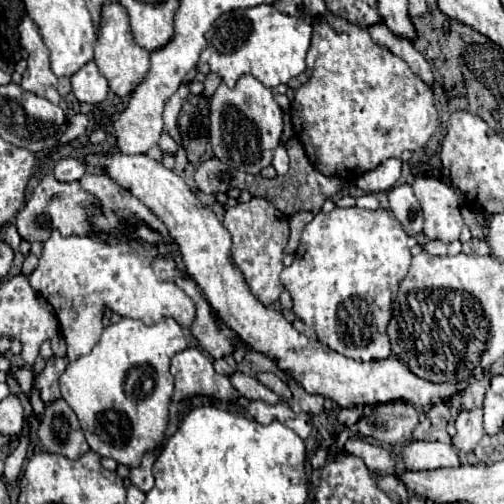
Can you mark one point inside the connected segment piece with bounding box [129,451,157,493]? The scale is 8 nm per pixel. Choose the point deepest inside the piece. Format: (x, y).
(141, 476)

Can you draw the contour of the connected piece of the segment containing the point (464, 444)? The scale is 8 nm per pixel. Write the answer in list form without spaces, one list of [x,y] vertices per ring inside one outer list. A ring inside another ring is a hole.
[[[461,409],[457,421],[455,421],[455,429],[457,429],[457,435],[453,437],[453,445],[461,451],[461,453],[467,453],[467,451],[473,451],[475,445],[479,443],[479,439],[485,435],[483,431],[483,409]]]

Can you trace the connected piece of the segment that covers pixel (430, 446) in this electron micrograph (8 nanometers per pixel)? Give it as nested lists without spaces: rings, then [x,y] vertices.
[[[411,441],[403,449],[403,461],[409,471],[431,471],[441,467],[459,467],[461,457],[453,445]]]

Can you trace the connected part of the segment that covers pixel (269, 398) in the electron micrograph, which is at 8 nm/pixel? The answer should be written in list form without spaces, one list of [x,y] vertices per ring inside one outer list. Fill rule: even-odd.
[[[235,371],[229,375],[229,379],[231,379],[233,387],[247,399],[261,399],[265,403],[277,403],[279,401],[279,397],[271,389],[267,389],[263,383],[259,383],[255,377],[249,377],[241,371]]]

